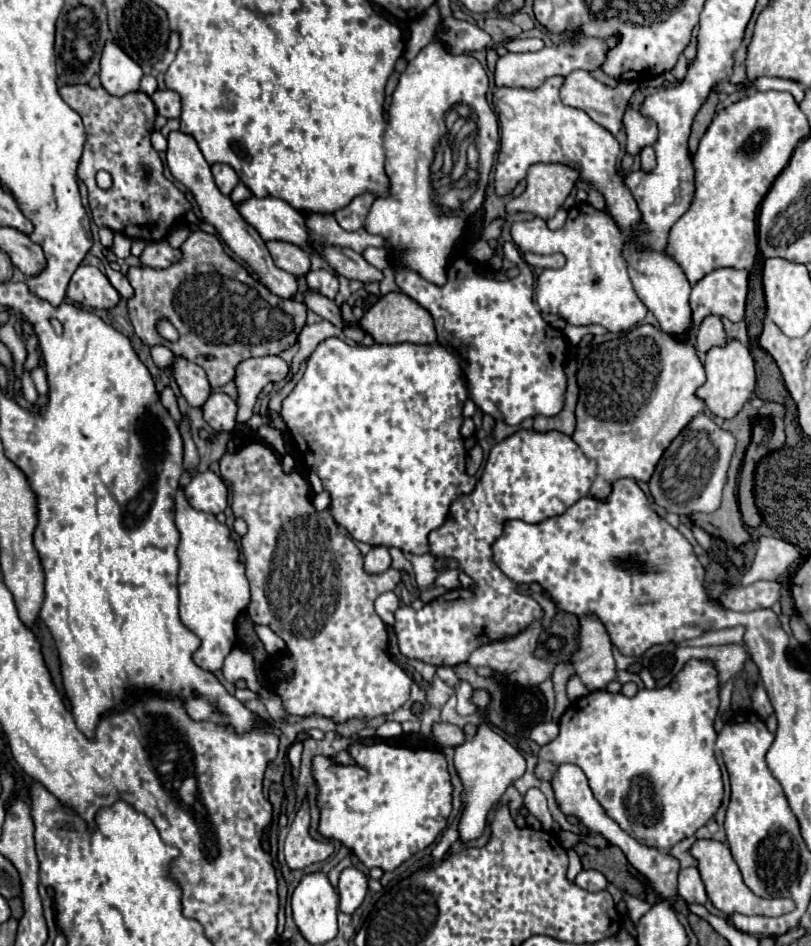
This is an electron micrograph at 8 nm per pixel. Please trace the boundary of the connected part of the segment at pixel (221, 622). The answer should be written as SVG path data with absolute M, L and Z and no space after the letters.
M178 489L176 493L176 527L180 531L180 545L178 545L178 559L180 559L180 573L178 573L178 589L180 589L180 617L182 623L200 637L200 647L196 649L196 653L192 655L192 661L210 673L216 673L218 669L222 669L222 663L226 659L226 655L234 649L234 641L236 641L236 617L240 611L244 611L248 607L250 601L250 589L248 589L248 579L244 575L244 565L240 563L240 555L238 555L238 547L236 541L232 539L232 531L218 523L218 519L212 513L204 513L204 511L196 511L194 507L188 505L182 489Z

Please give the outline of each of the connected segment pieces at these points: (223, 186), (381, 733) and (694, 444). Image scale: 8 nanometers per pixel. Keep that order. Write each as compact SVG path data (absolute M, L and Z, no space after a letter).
M222 163L212 165L212 175L214 175L214 181L216 181L218 189L224 195L230 195L232 189L238 185L238 175L230 165L222 165Z
M386 721L376 730L376 735L382 739L389 739L402 733L402 725L396 721Z
M698 413L670 443L656 465L656 471L648 483L650 495L654 497L656 505L664 507L668 513L676 513L678 517L718 511L734 447L736 439L732 437L732 433L720 429L714 423L712 415Z

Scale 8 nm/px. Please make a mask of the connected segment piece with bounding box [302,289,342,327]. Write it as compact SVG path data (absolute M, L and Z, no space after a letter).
M306 289L304 291L304 305L308 309L312 309L316 315L320 315L322 319L328 319L332 321L336 327L342 327L342 317L340 317L340 309L336 307L336 303L312 289Z

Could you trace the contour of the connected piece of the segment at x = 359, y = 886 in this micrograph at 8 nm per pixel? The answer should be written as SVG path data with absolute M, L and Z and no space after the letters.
M348 867L340 873L338 895L340 895L340 911L354 913L368 893L368 875L364 875L356 867Z

